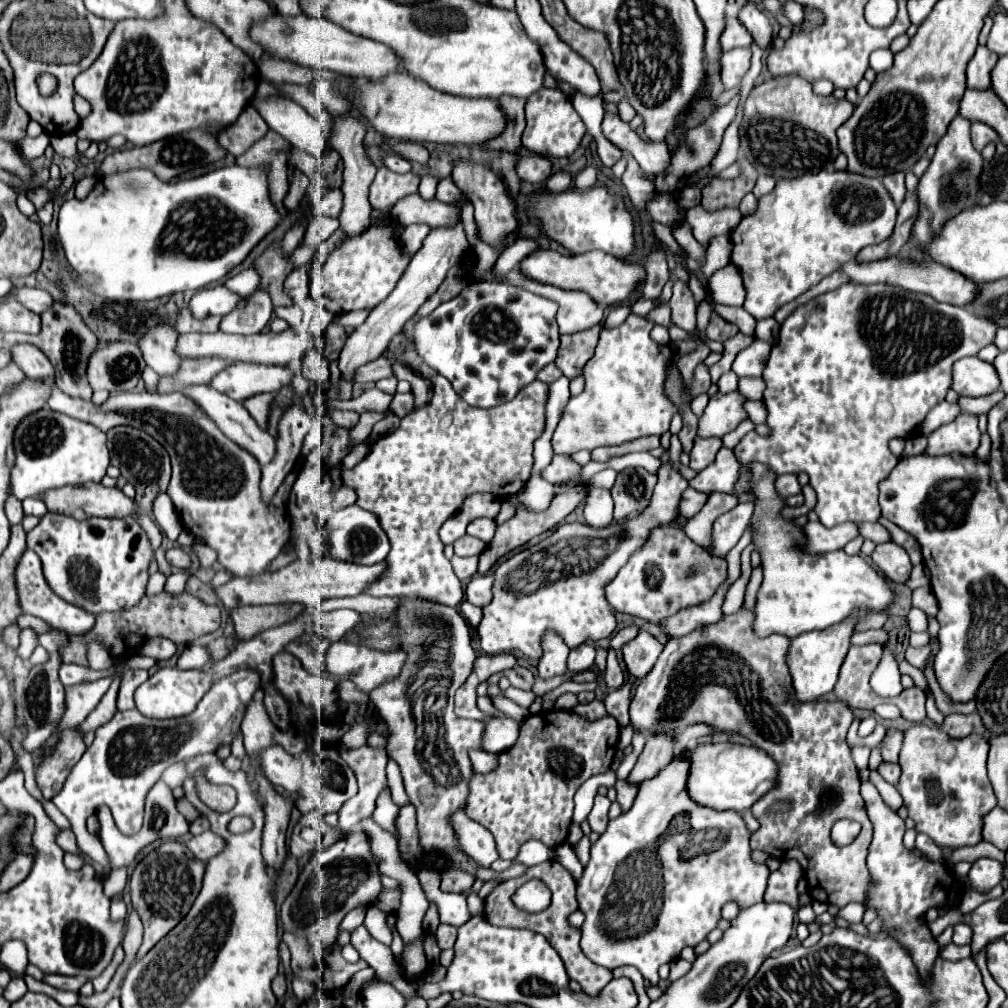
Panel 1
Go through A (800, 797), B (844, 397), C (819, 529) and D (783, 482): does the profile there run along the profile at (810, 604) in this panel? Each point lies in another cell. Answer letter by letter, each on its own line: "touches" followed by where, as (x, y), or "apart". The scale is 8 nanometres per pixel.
A: touches (765, 636)
B: touches (764, 466)
C: touches (816, 552)
D: touches (777, 490)

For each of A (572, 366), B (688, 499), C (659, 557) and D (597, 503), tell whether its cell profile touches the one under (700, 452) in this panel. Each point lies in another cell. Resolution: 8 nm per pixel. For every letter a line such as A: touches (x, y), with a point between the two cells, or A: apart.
A: apart
B: apart
C: apart
D: apart

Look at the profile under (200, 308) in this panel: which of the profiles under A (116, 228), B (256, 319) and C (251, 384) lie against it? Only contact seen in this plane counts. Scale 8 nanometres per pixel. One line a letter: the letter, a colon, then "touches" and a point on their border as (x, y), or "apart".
A: touches (209, 285)
B: touches (230, 311)
C: apart

